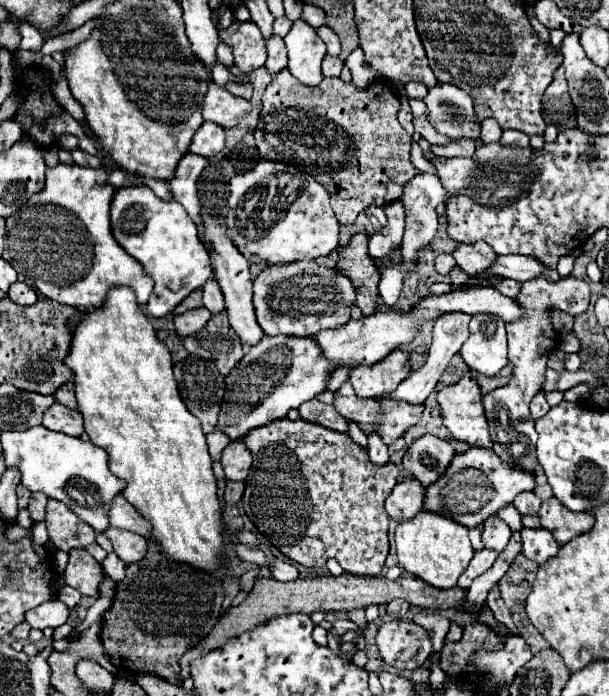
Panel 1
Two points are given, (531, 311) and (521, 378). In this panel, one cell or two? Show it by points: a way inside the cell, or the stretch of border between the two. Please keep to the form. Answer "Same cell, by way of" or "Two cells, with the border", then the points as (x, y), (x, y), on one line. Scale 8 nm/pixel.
Same cell, by way of (532, 344)

